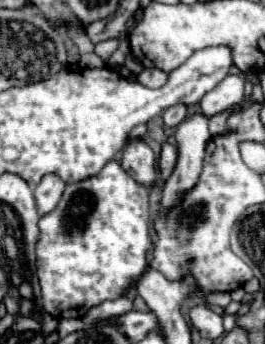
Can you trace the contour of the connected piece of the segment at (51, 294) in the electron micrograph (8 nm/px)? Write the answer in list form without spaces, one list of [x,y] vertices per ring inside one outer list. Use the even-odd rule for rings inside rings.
[[[109,161],[97,175],[69,183],[57,207],[39,219],[37,277],[43,291],[43,307],[55,319],[81,319],[91,307],[107,299],[119,299],[139,281],[149,267],[147,255],[153,247],[149,221],[149,189],[135,183],[117,161]]]

